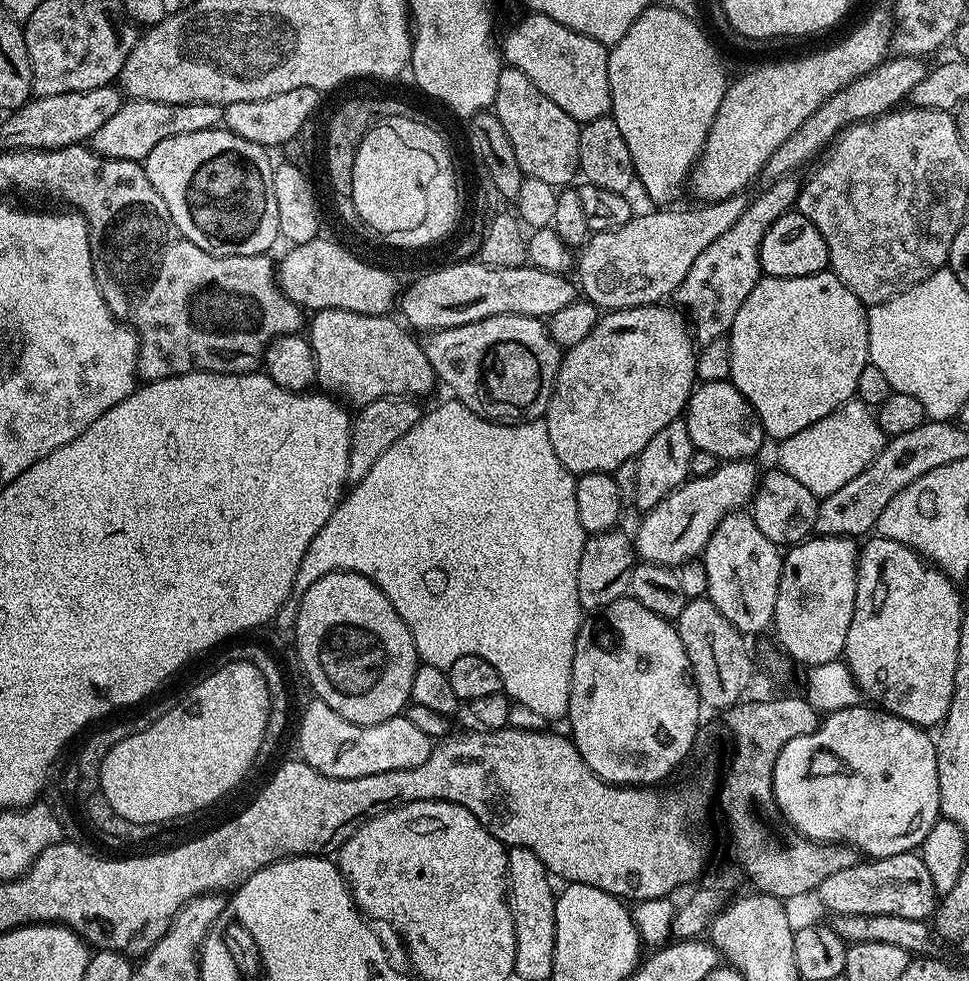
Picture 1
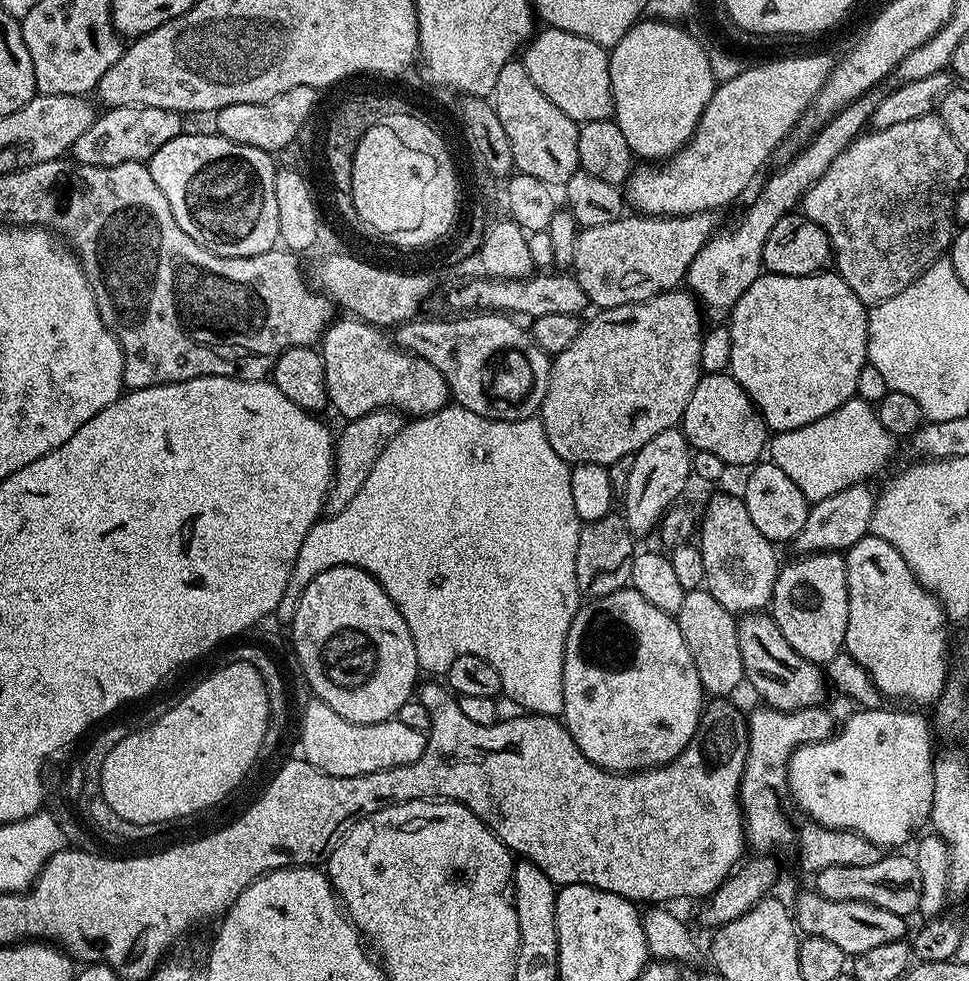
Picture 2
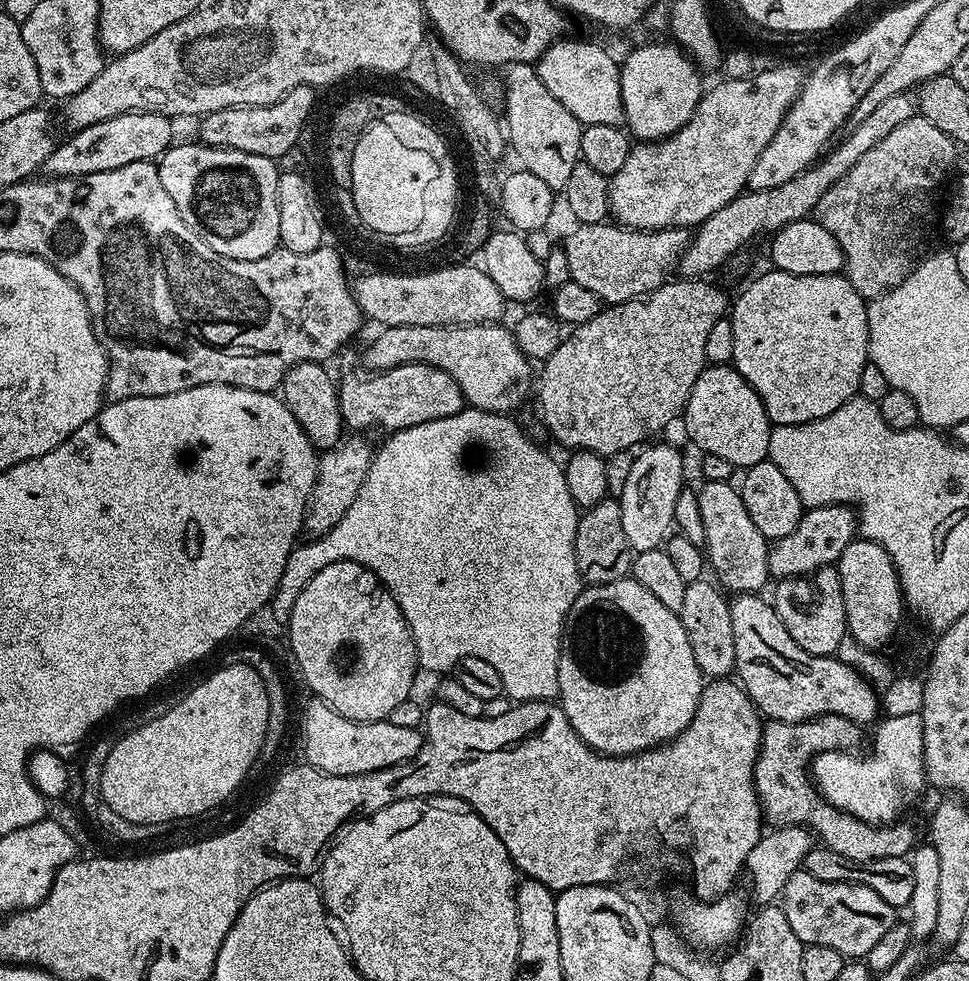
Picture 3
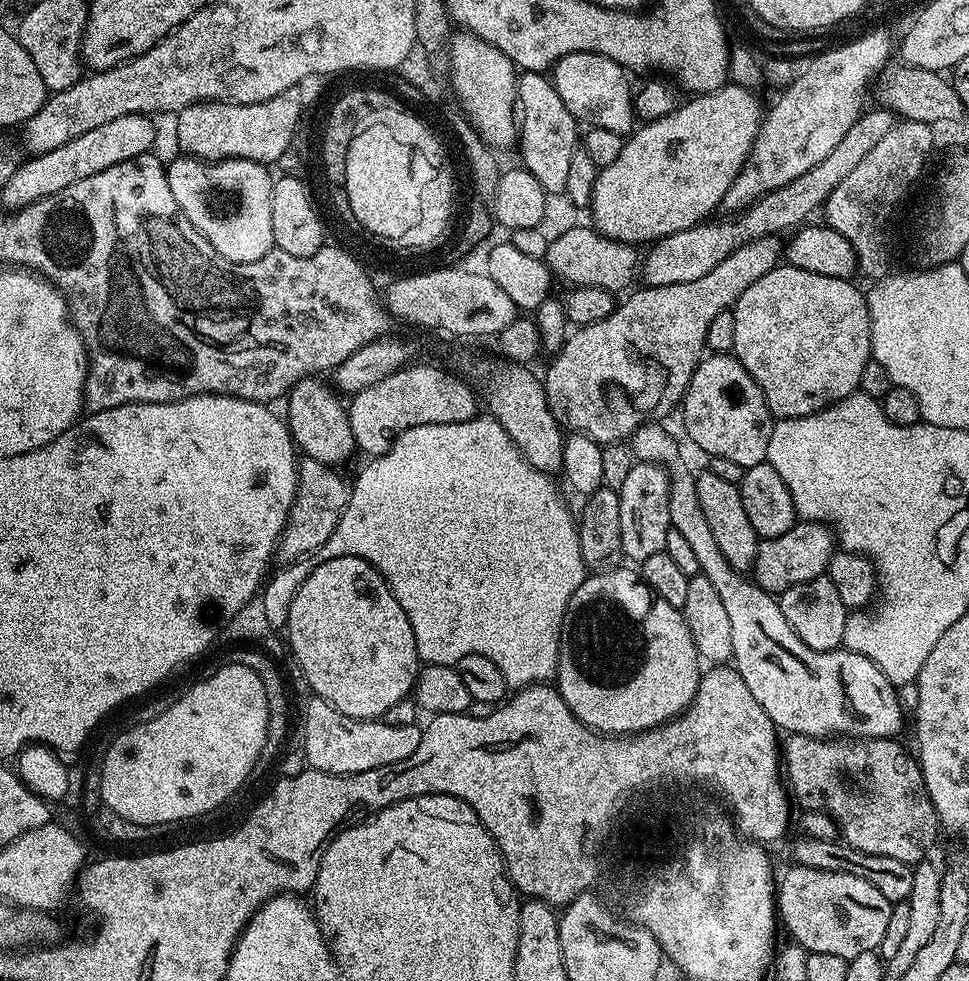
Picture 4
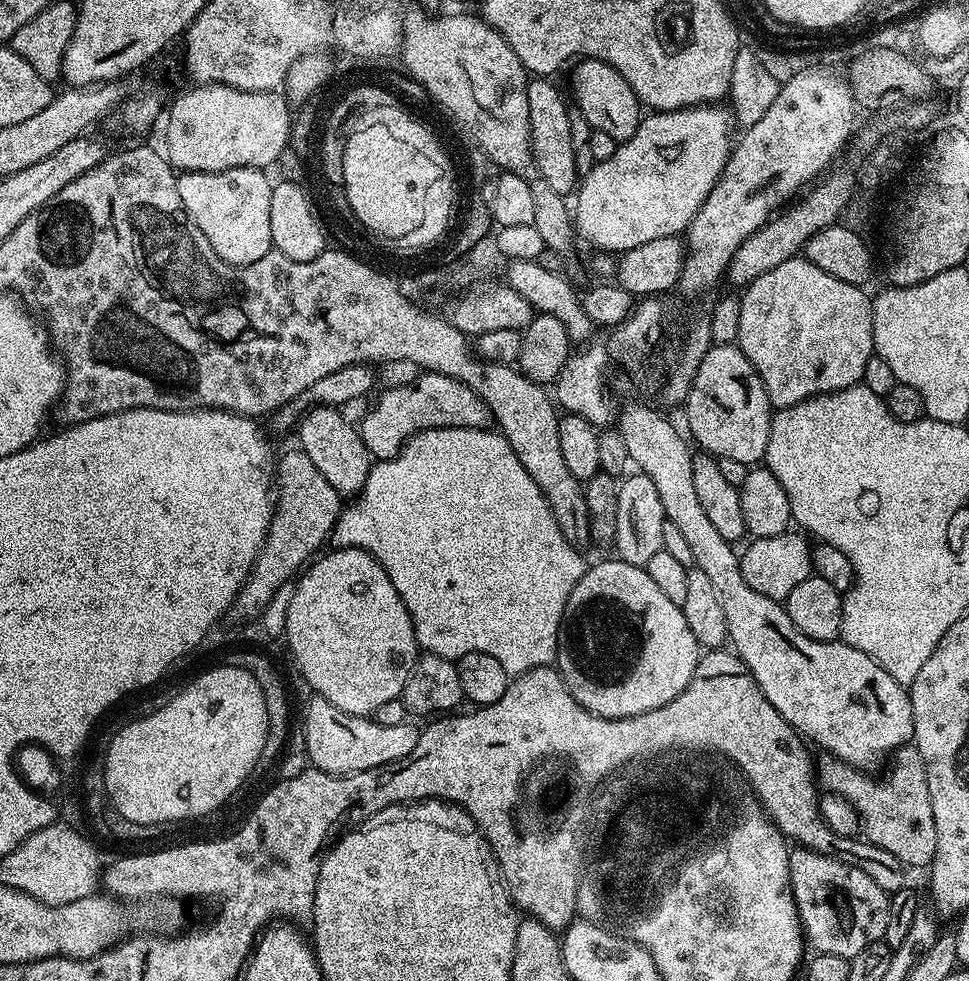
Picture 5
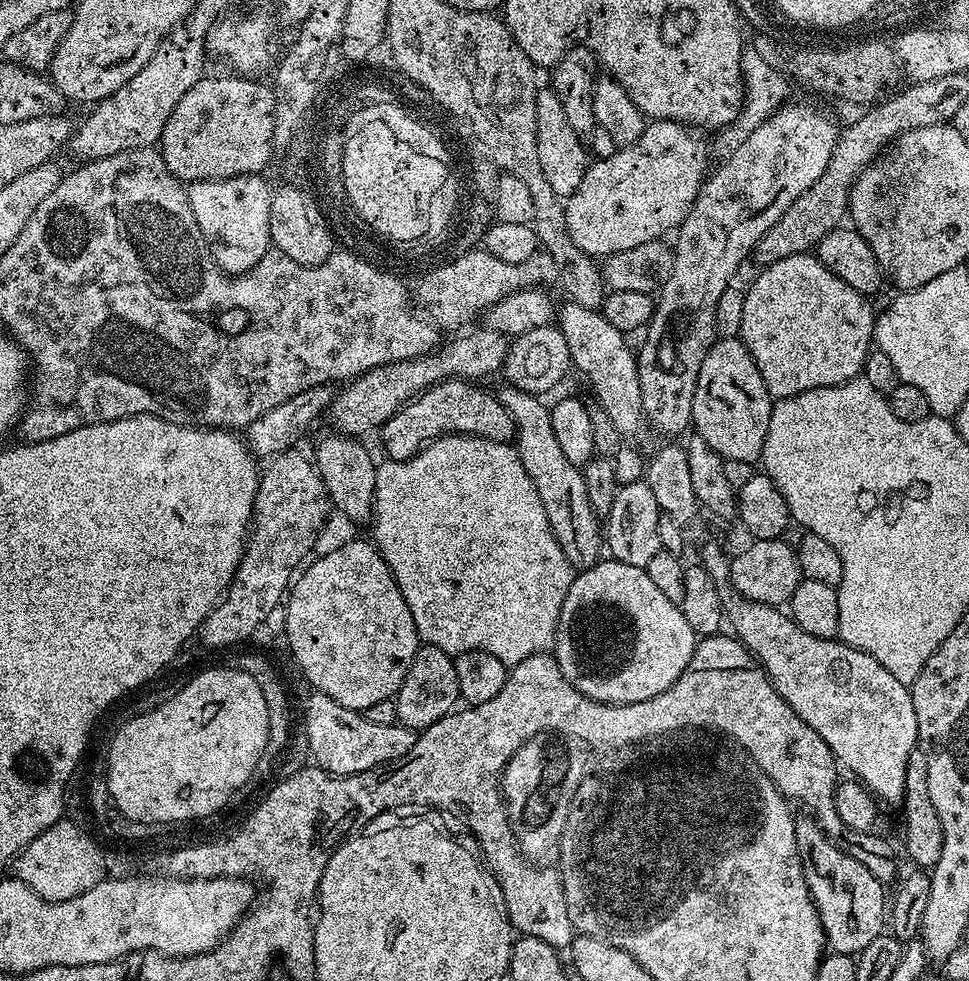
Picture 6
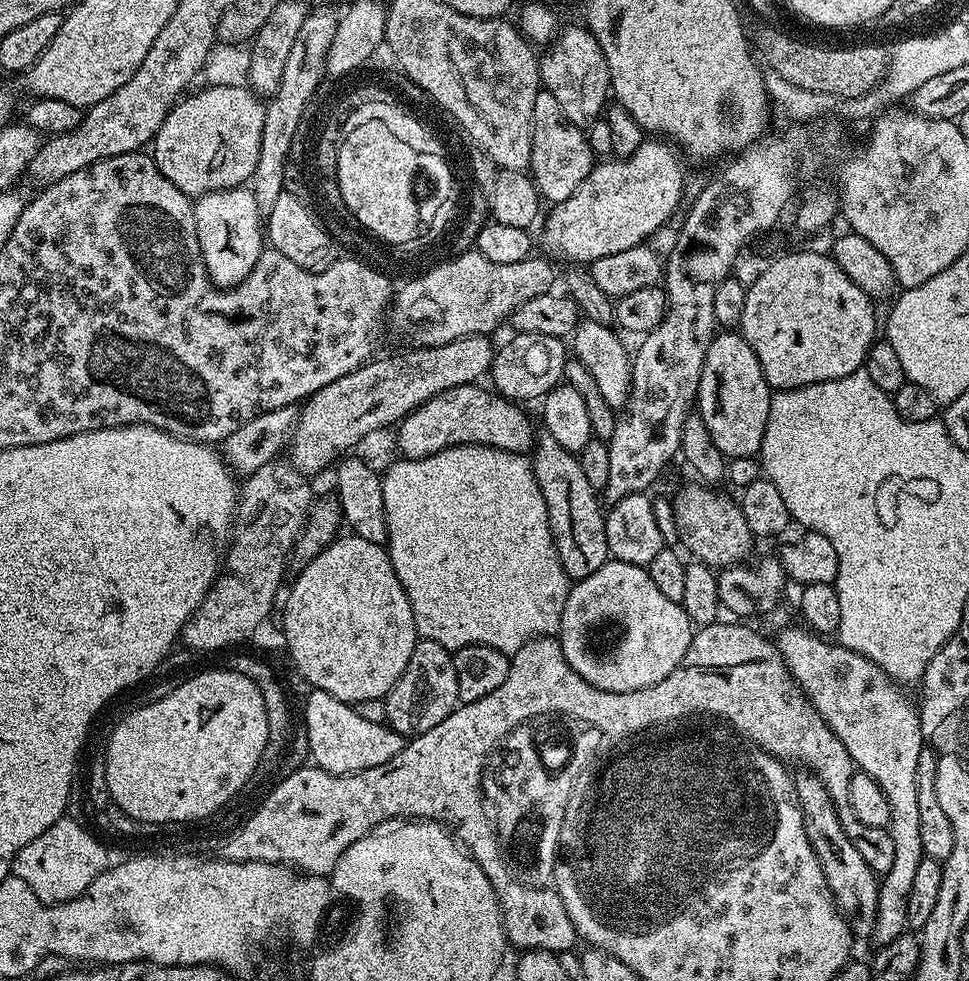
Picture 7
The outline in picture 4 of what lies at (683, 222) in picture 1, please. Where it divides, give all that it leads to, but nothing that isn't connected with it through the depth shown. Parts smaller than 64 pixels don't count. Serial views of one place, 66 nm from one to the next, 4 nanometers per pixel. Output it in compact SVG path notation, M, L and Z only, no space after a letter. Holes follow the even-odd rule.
M587 227L568 228L557 240L556 237L549 239L544 263L559 279L561 276L568 286L598 286L613 294L631 289L632 279L637 279L638 276L637 249L631 244L623 244L617 240L611 240L609 236L603 236L596 231L595 227Z

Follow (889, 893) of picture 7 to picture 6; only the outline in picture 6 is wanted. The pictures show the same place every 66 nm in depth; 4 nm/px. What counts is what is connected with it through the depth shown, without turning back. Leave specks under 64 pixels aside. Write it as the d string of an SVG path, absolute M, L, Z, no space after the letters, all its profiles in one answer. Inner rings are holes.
M708 540L700 548L698 562L714 578L714 586L718 586L718 598L722 598L725 617L732 620L731 631L737 640L752 653L772 680L772 685L780 692L782 699L793 708L810 726L810 730L818 730L818 738L830 746L837 761L849 768L855 777L871 793L877 801L885 800L888 804L903 805L906 790L906 770L908 759L918 747L918 717L914 715L914 702L909 685L898 682L886 666L874 662L870 654L848 644L840 643L839 639L827 640L814 638L814 634L806 634L802 626L792 621L791 615L784 616L779 607L771 604L759 604L753 600L745 600L734 590L728 580L729 553L724 553L714 541Z

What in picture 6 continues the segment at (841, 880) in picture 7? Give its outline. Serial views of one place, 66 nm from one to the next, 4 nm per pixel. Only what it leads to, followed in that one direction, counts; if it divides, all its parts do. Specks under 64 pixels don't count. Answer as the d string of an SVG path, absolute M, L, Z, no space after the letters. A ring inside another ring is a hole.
M811 815L796 820L796 845L802 874L820 915L827 947L832 952L858 954L886 928L885 885L858 858L850 858L834 843Z

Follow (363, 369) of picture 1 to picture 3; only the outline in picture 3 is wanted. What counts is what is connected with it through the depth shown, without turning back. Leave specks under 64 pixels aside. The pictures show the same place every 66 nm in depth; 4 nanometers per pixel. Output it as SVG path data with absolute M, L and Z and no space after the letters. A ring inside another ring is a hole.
M403 364L385 372L364 374L359 380L348 376L338 384L340 413L345 425L357 433L367 433L367 428L381 428L384 434L400 432L403 428L418 426L422 422L434 422L438 418L450 418L466 406L458 382L442 370L429 364Z

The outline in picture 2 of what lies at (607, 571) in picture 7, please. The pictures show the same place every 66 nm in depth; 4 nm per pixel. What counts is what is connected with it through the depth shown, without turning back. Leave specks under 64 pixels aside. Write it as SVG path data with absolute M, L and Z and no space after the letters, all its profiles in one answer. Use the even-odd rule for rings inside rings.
M631 586L581 603L566 636L562 682L562 723L584 757L606 772L627 774L659 768L678 758L690 741L695 740L706 704L694 658L690 658L690 646L682 638L676 617L646 602Z

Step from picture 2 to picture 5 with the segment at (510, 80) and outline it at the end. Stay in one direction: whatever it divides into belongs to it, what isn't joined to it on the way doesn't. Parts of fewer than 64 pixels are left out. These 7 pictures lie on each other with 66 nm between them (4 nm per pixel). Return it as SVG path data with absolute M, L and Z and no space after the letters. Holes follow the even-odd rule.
M532 78L528 81L526 102L530 102L530 130L532 131L532 153L534 162L546 178L547 184L561 194L568 194L577 187L576 159L574 142L570 138L569 101L552 85L548 78ZM568 104L569 105L568 105ZM572 188L572 189L571 189Z

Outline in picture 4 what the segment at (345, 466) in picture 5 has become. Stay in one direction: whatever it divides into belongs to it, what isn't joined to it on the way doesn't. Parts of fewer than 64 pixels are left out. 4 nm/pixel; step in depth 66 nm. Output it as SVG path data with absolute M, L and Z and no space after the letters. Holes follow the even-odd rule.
M307 376L305 380L299 382L288 391L286 403L288 403L288 416L286 415L286 423L288 429L292 432L292 438L296 441L297 449L307 459L317 460L323 464L333 466L341 466L351 458L352 452L357 451L354 442L354 430L350 430L350 422L348 421L348 410L345 401L327 383L323 384L323 379L316 376Z

